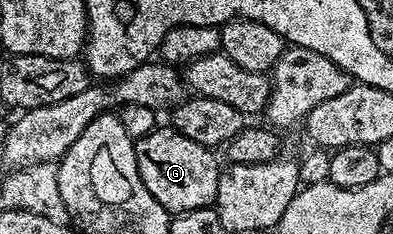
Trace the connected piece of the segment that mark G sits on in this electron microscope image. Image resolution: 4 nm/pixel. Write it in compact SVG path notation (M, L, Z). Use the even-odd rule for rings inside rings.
M153 128L151 133L134 141L138 175L142 183L146 183L146 191L150 191L150 195L172 215L209 208L216 200L222 172L222 165L212 154L215 152L207 145L194 143L194 139L186 139L186 135L174 128L160 128Z

